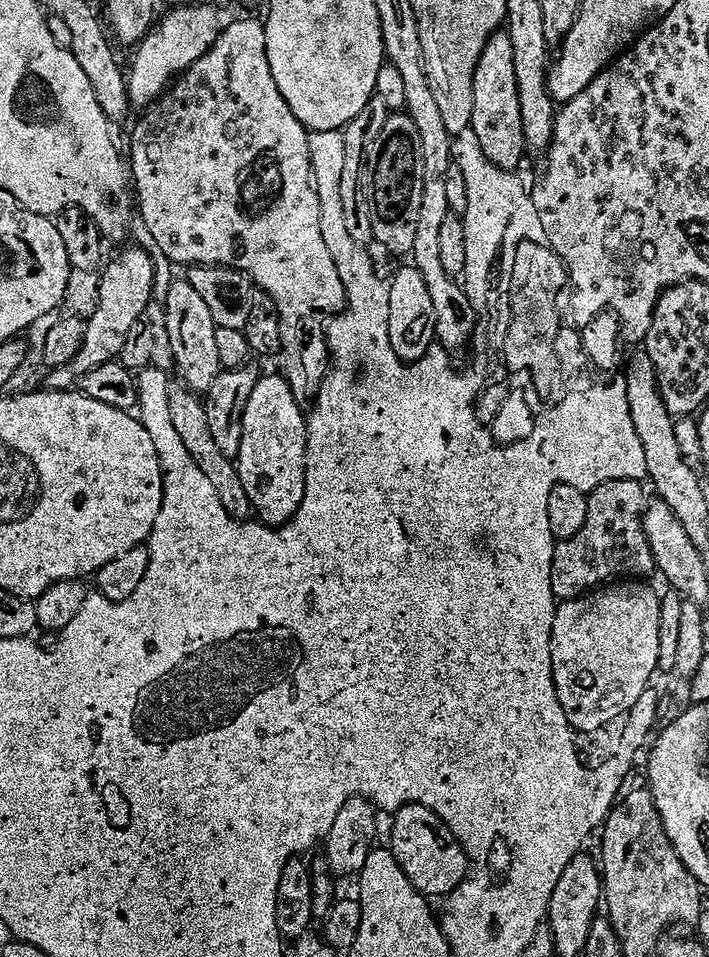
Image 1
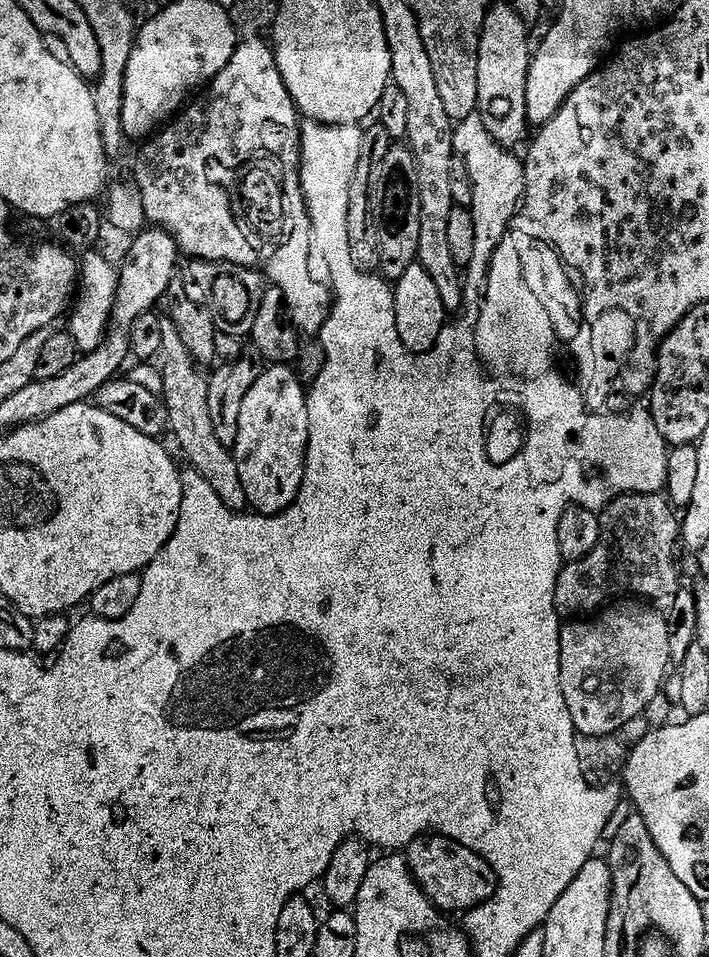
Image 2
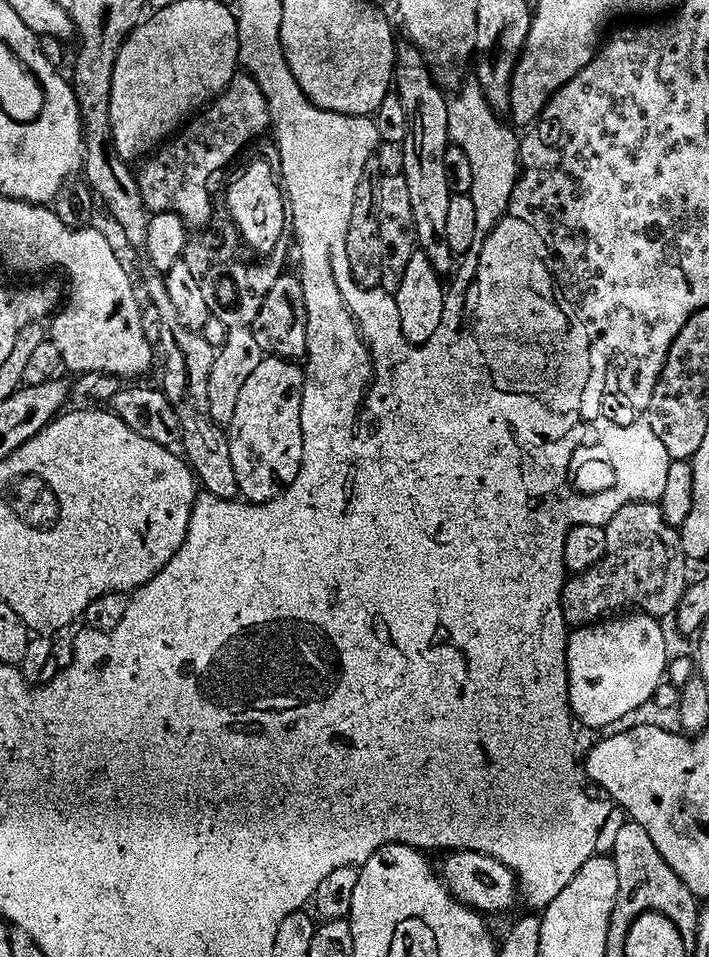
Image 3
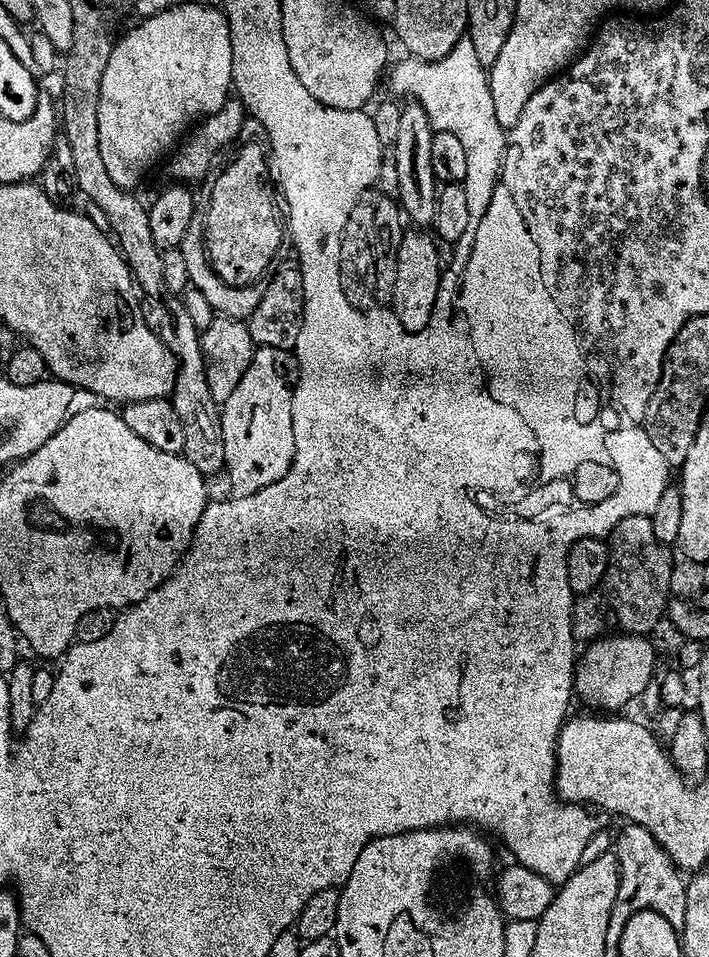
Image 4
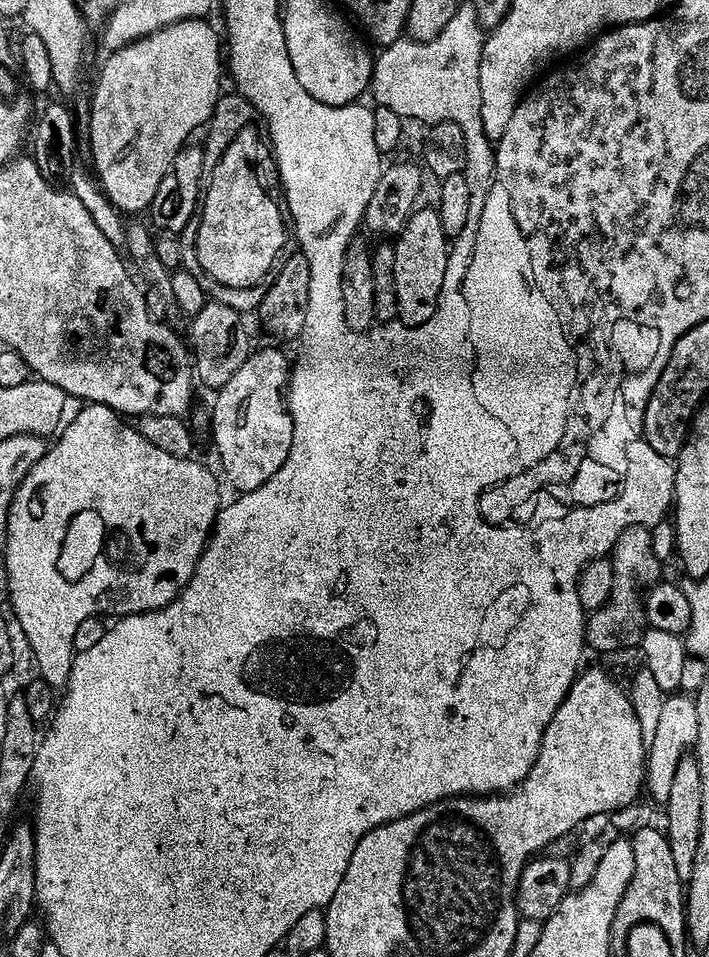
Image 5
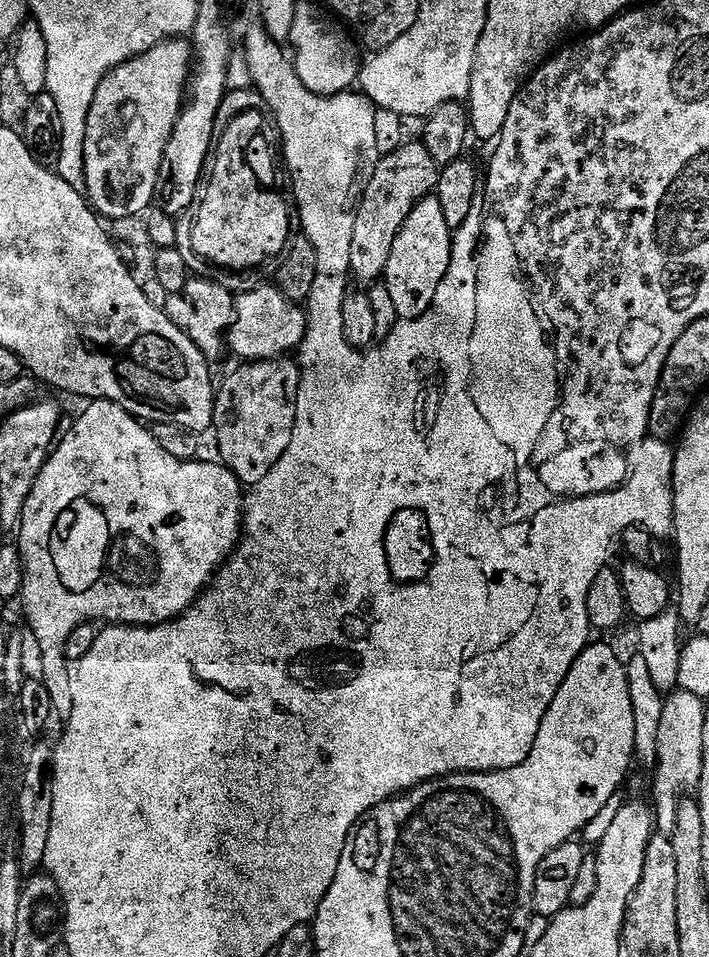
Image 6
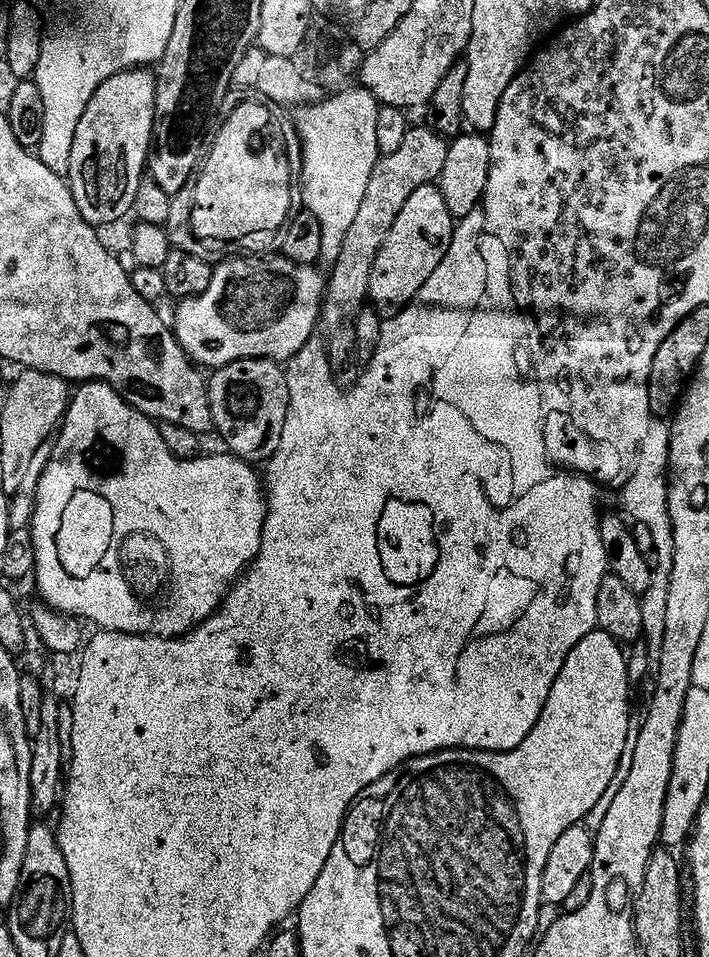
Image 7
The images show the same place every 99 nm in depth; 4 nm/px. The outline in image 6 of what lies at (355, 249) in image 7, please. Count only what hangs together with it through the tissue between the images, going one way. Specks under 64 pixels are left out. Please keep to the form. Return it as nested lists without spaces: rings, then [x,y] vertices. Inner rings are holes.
[[[406,142],[397,152],[376,163],[374,178],[370,178],[370,186],[366,186],[360,200],[354,222],[354,246],[350,246],[351,275],[355,279],[357,276],[364,286],[371,286],[383,277],[390,262],[390,250],[394,250],[394,242],[401,239],[410,210],[435,193],[440,169],[441,165],[434,162],[423,142]]]

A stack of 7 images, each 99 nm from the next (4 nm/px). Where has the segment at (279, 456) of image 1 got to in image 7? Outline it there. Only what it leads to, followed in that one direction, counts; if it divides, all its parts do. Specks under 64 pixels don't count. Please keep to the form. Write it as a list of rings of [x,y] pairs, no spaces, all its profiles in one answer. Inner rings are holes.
[[[239,360],[219,369],[218,374],[211,377],[208,397],[212,403],[212,422],[215,431],[220,431],[229,453],[239,456],[241,460],[257,462],[271,461],[280,448],[282,434],[286,430],[288,407],[290,406],[290,386],[285,369],[275,360]]]

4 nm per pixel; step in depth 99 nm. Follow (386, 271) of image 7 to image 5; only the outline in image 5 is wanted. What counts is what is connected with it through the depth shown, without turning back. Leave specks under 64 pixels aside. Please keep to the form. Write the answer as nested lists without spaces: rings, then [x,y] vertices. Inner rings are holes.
[[[435,207],[424,208],[412,213],[402,233],[402,269],[396,280],[398,290],[399,319],[409,328],[417,328],[438,310],[442,303],[444,283],[448,280],[448,244],[450,237],[442,226],[442,218]]]

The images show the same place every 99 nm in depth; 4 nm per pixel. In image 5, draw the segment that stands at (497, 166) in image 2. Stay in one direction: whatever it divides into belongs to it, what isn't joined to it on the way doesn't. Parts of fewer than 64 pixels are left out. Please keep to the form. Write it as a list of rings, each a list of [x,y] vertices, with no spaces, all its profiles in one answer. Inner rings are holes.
[[[465,2],[454,14],[454,22],[438,34],[438,38],[417,42],[411,38],[401,38],[396,44],[389,44],[384,52],[375,57],[374,71],[372,74],[371,95],[376,95],[376,104],[381,108],[389,108],[403,116],[405,121],[428,120],[427,122],[439,122],[449,120],[458,126],[466,134],[466,158],[468,169],[463,176],[470,185],[470,214],[473,221],[479,222],[482,218],[482,210],[486,210],[486,198],[490,198],[490,190],[498,178],[496,171],[496,149],[493,141],[488,139],[482,122],[482,54],[484,53],[484,41],[486,29],[480,25],[478,10],[471,2]]]

